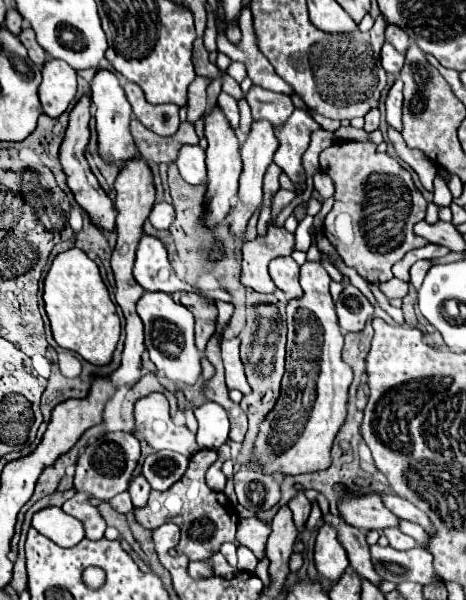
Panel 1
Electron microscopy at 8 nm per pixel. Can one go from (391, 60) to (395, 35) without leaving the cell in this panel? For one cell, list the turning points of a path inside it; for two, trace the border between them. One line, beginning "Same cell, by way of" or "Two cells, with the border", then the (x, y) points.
Two cells, with the border (386, 42), (391, 43), (400, 53), (405, 54)

